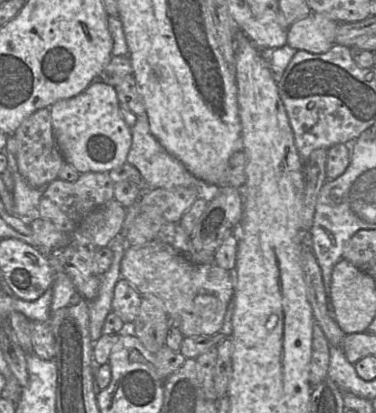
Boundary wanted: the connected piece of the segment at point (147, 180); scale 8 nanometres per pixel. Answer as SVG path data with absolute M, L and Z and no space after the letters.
M147 114L137 115L133 127L132 144L127 155L127 162L134 165L141 173L144 184L148 187L174 188L201 188L200 197L209 202L218 192L219 186L208 184L193 176L187 168L172 154L170 154L154 137L150 130Z

